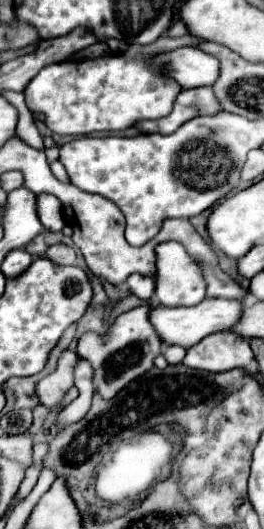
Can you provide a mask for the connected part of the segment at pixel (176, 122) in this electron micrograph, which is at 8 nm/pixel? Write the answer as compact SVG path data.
M211 87L187 89L177 95L173 111L167 117L153 119L153 121L149 121L149 119L139 121L135 125L135 129L141 133L173 133L185 121L189 121L197 115L209 115L215 111L221 111L221 105L217 103Z

